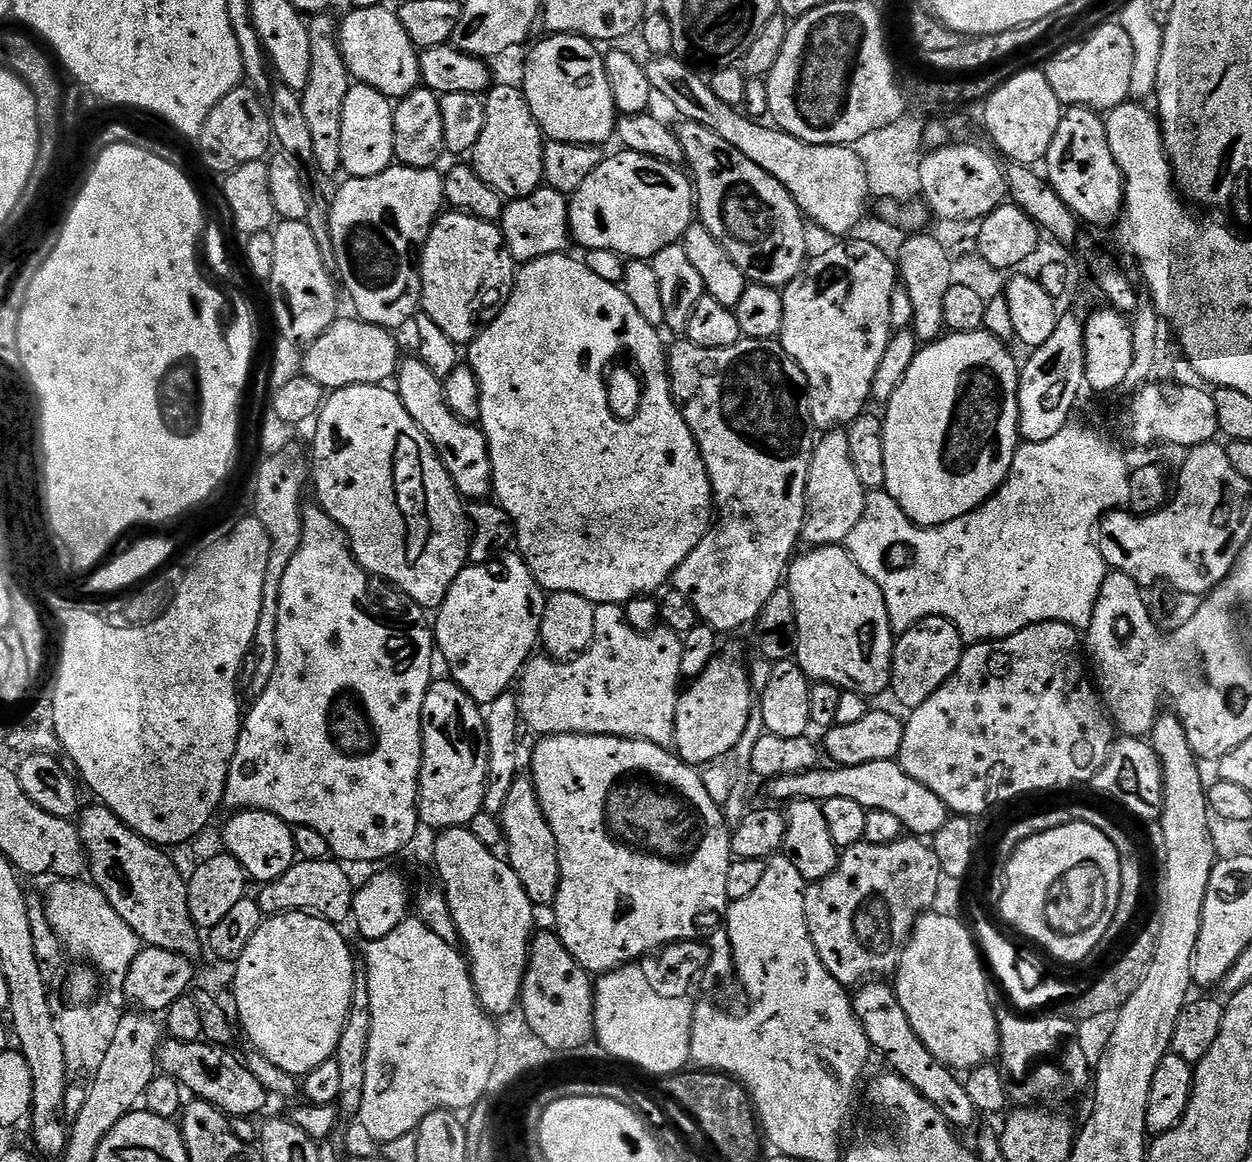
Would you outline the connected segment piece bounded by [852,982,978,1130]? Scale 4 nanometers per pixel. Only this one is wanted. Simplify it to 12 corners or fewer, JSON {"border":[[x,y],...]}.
{"border":[[891,983],[852,1008],[873,1049],[963,1130],[978,1113],[964,1080],[923,1045]]}

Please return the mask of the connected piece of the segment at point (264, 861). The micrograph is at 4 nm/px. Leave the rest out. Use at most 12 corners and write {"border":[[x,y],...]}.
{"border":[[245,808],[223,851],[266,885],[296,863],[293,825]]}

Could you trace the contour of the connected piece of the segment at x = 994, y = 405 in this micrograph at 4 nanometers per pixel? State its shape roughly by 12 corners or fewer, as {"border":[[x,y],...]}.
{"border":[[995,331],[917,351],[883,491],[920,528],[982,506],[1022,443]]}

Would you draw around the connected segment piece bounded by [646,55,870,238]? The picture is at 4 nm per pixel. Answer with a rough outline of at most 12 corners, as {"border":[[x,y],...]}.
{"border":[[675,55],[652,90],[786,186],[822,231],[864,220],[867,170],[852,146],[808,144],[719,101]]}

